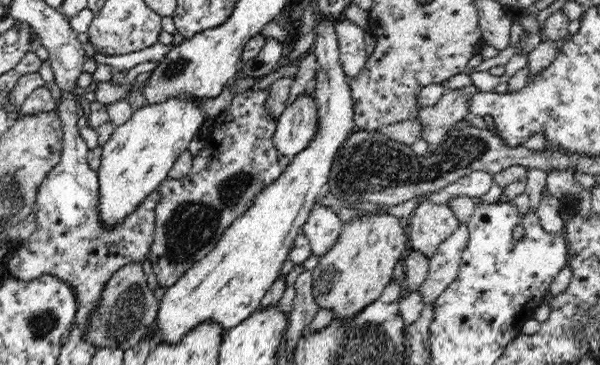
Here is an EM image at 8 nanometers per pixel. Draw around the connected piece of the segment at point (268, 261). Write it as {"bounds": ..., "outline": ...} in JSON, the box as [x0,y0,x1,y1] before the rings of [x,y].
{"bounds":[150,16,354,347],"outline":[[[320,16],[315,25],[313,53],[319,65],[312,84],[319,115],[315,138],[306,150],[293,156],[293,161],[285,166],[276,181],[254,198],[250,209],[233,221],[216,247],[167,288],[159,301],[157,317],[150,332],[156,338],[156,347],[160,343],[171,347],[180,345],[181,339],[190,330],[204,322],[220,324],[222,335],[226,335],[229,329],[240,325],[259,309],[262,298],[281,275],[281,267],[289,259],[293,241],[302,231],[322,185],[328,181],[334,155],[345,143],[344,139],[353,132],[354,100],[341,64],[335,30],[339,18]]]}

